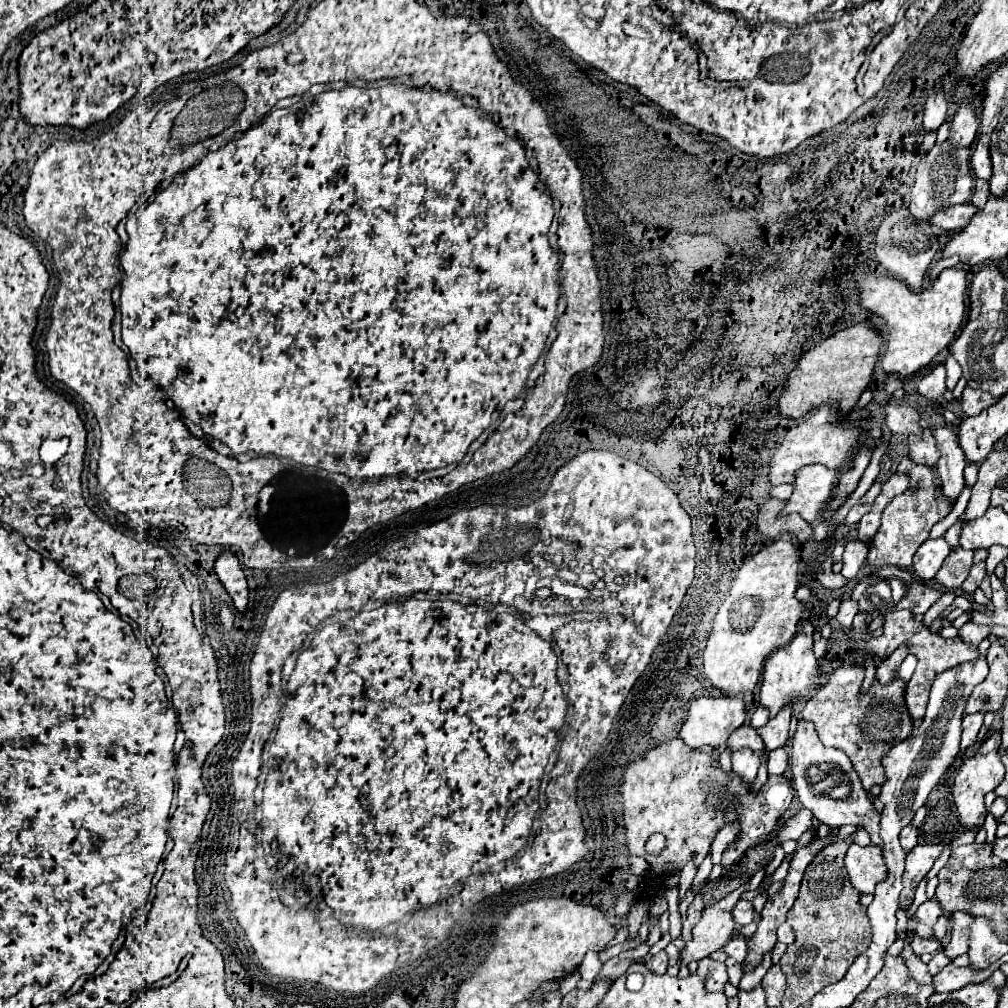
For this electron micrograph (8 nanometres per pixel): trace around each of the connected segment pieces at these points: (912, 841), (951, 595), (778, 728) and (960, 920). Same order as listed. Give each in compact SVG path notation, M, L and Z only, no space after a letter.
M906 827L902 833L900 833L900 843L902 843L902 847L906 849L906 851L910 851L910 849L914 849L918 843L916 843L916 837L918 837L918 831L914 829L914 827Z
M946 591L928 611L926 611L926 615L924 615L924 623L926 623L926 627L944 611L944 609L948 609L952 603L954 603L954 599L956 599L956 591Z
M786 705L772 721L768 721L764 727L758 729L760 737L766 743L768 751L774 751L778 747L784 747L788 741L788 729L790 729L790 717L792 717L792 709L790 705Z
M968 913L954 915L954 931L952 931L948 945L944 947L946 957L956 959L968 951L968 925L970 923L972 923L972 915L968 915Z

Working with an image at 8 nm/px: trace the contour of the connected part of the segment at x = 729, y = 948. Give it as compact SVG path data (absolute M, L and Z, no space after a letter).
M734 937L732 941L728 941L726 945L724 945L724 951L730 955L730 957L734 957L738 963L744 963L746 961L746 957L748 957L748 945L746 945L746 939L744 937Z

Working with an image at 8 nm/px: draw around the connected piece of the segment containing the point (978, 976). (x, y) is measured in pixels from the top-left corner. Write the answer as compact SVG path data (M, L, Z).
M946 965L938 975L934 975L934 989L936 993L950 993L956 989L962 989L966 985L974 985L980 981L986 981L992 975L992 967L986 971L974 971L970 967L952 967Z

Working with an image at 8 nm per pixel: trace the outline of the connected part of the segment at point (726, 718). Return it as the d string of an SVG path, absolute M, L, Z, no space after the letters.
M702 697L690 705L680 729L680 739L692 747L720 747L730 733L746 721L746 709L738 697Z

